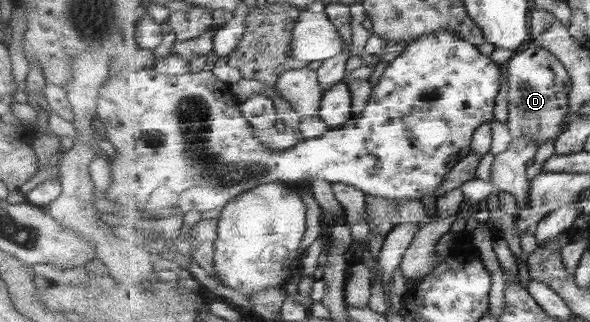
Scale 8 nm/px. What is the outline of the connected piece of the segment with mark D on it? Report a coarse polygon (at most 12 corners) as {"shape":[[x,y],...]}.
{"shape":[[545,47],[504,64],[514,138],[563,134],[571,75]]}

